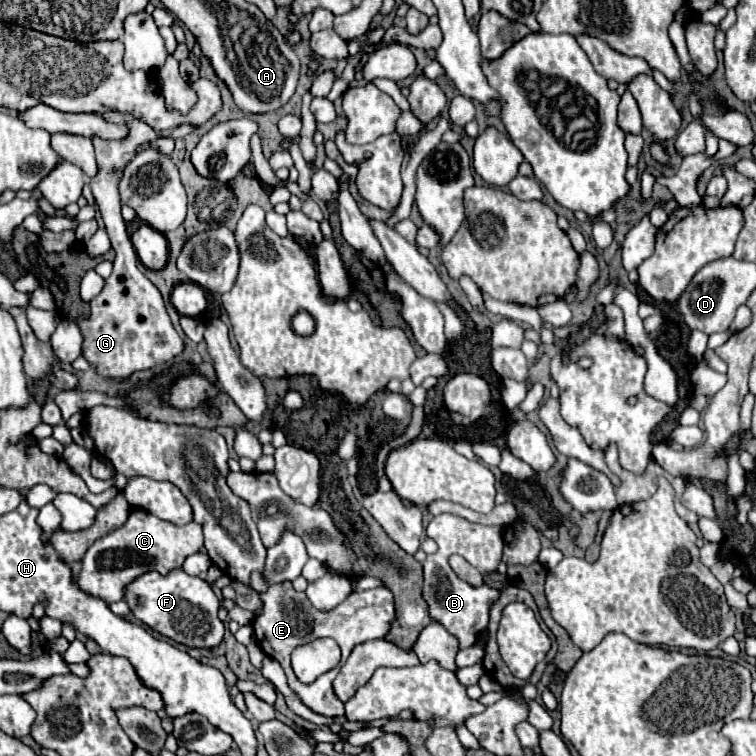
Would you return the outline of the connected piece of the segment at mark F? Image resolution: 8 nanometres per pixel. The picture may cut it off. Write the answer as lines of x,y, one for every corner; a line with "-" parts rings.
172,570
168,576
146,572
126,588
126,602
132,614
152,630
186,644
188,648
212,648
222,642
222,622
218,618
218,598
206,580

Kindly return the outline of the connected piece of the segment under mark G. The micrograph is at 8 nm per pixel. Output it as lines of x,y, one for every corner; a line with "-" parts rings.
106,112
102,116
108,122
126,122
130,126
128,138
120,140
120,142
92,138
100,172
90,180
90,188
92,188
94,200
98,204
100,216
106,224
108,236
112,240
112,248
116,250
114,272
106,278
104,290
96,298
90,300
88,316
78,316
78,318
62,316
62,318
76,322
78,328
82,330
82,334
84,334
82,354
88,360
88,364
96,370
96,374
110,378
110,380
128,380
138,370
150,370
160,364
172,362
176,356
180,356
184,352
184,340
172,326
172,320
166,312
160,290
138,270
138,256
136,256
136,250
126,232
126,224
120,216
118,182
120,182
122,170
134,158
134,150
142,142
156,140
156,132
148,124
136,120
130,114

